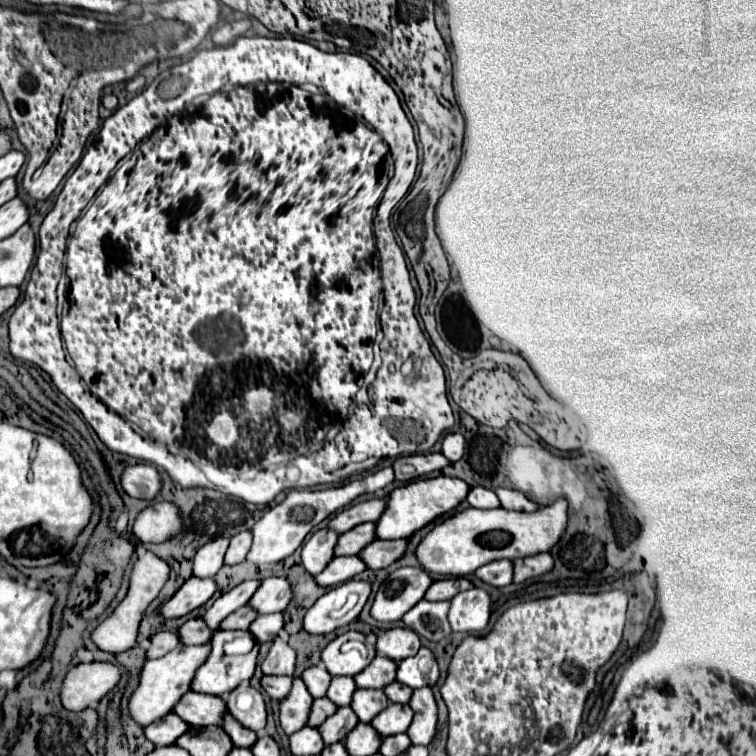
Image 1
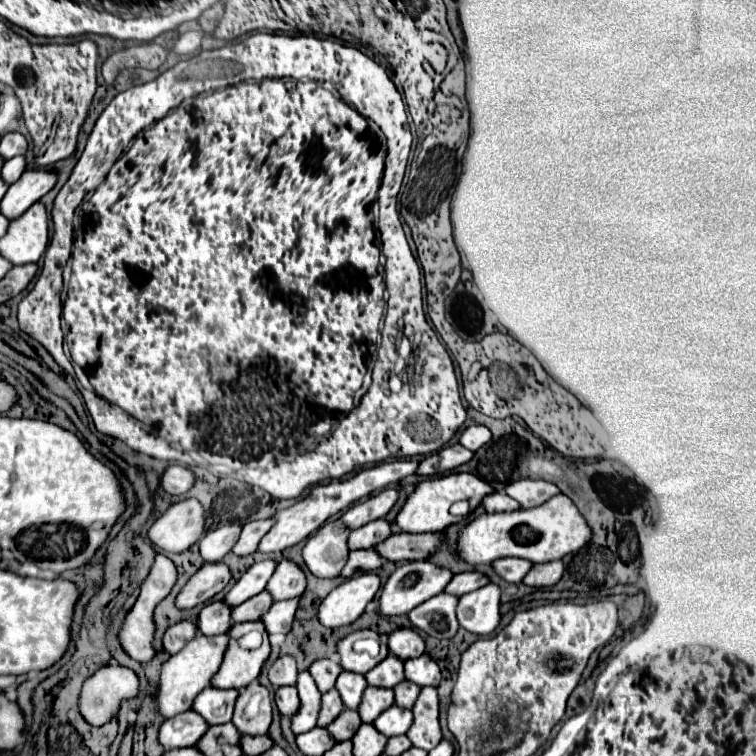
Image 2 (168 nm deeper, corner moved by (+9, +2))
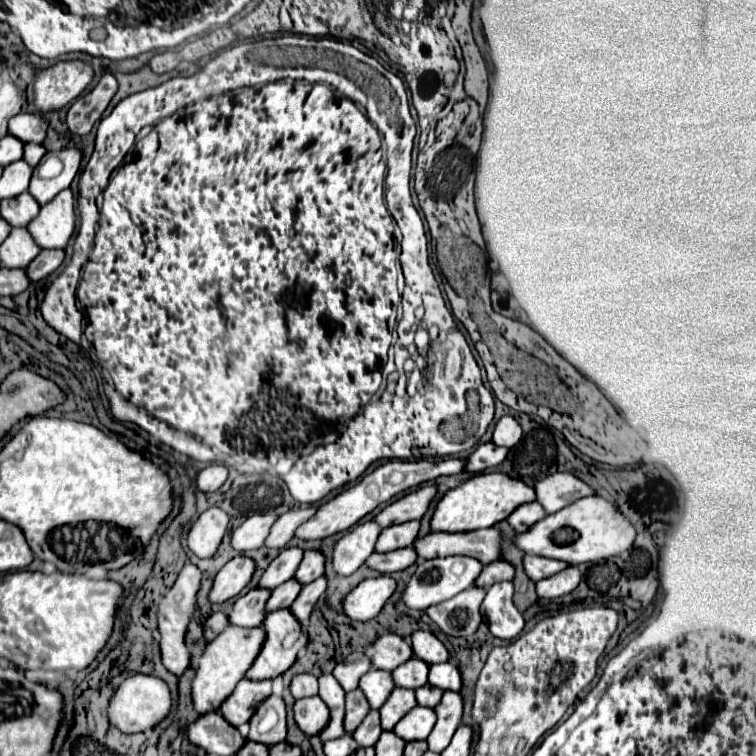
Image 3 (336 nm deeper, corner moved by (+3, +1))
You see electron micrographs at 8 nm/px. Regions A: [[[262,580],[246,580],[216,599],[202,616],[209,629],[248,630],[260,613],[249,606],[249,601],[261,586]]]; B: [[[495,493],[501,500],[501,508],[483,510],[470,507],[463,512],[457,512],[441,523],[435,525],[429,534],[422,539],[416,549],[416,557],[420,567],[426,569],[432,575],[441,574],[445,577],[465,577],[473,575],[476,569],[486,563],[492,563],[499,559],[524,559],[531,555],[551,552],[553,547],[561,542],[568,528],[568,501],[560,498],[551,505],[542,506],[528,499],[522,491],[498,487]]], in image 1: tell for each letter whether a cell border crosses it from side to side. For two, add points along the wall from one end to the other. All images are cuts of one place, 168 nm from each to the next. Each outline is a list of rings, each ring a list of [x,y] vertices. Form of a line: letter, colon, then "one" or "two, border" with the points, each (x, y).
A: two, border (248, 604), (231, 612), (218, 627)
B: two, border (542, 506), (532, 511), (501, 508)

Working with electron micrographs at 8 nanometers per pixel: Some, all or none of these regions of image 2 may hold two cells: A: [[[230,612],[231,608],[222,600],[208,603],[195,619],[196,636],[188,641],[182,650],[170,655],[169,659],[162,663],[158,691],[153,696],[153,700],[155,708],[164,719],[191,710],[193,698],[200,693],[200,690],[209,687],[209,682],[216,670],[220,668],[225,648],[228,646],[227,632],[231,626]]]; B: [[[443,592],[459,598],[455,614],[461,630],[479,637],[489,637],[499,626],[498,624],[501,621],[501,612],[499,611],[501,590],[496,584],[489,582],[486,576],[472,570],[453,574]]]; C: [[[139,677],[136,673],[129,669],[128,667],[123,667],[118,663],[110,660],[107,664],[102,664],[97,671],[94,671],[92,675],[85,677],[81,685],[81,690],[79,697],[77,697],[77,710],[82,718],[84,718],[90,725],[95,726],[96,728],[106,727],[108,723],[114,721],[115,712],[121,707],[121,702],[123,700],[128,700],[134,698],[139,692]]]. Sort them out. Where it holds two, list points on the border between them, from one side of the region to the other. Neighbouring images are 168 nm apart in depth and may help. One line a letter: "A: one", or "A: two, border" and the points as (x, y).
A: two, border (197, 634), (212, 635), (226, 634)
B: two, border (488, 582), (469, 592), (465, 592), (459, 598)
C: one

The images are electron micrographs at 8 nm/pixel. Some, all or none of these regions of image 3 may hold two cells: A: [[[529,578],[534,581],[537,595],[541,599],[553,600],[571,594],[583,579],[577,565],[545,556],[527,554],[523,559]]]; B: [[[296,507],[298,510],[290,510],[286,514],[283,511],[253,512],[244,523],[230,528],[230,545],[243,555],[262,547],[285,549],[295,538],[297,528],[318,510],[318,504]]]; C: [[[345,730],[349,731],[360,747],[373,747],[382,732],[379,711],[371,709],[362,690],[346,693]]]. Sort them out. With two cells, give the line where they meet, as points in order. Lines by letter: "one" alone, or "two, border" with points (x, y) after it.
A: two, border (571, 565), (552, 575), (534, 582)
B: two, border (280, 512), (265, 539), (265, 546)
C: two, border (371, 709), (366, 714), (362, 723), (350, 734)

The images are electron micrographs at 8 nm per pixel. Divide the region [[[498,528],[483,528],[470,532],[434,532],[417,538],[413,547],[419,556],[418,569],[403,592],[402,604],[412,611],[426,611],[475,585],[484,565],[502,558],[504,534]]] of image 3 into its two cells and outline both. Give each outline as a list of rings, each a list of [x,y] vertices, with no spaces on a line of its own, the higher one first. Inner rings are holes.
[[[483,528],[470,532],[434,532],[417,538],[413,547],[419,559],[428,560],[448,556],[472,556],[488,565],[502,558],[504,534],[498,528]]]
[[[448,556],[428,560],[419,559],[418,569],[412,575],[410,582],[403,592],[402,604],[412,611],[426,611],[430,606],[441,604],[449,598],[453,598],[459,592],[463,592],[475,585],[478,576],[485,564],[472,556]]]

